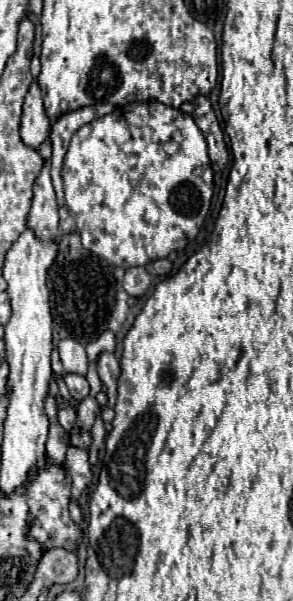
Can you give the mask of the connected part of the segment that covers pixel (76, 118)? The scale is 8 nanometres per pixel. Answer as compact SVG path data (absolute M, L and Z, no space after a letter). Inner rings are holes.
M110 104L86 106L86 108L82 108L82 110L72 110L72 112L60 114L60 116L52 122L50 142L52 142L54 152L52 152L51 157L50 174L59 207L65 205L61 170L64 162L64 154L66 154L66 150L68 150L68 144L70 144L72 134L74 134L80 126L84 126L86 122L92 122L94 118L100 118L100 116L104 116L104 114L110 114L112 110L114 110L114 106L110 106Z

